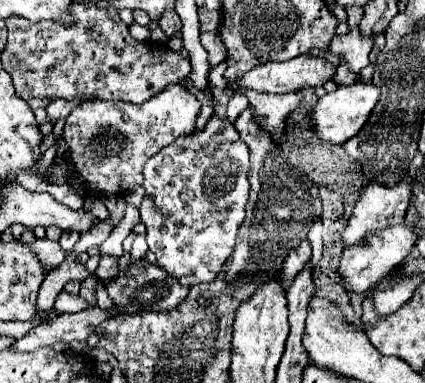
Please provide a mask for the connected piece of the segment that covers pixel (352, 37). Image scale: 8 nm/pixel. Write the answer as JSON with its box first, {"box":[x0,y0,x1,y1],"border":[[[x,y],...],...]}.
{"box":[329,26,373,72],"border":[[[359,26],[351,28],[343,36],[333,36],[329,50],[335,56],[347,58],[353,72],[359,72],[363,66],[369,64],[369,52],[373,48],[373,36],[363,36]]]}

